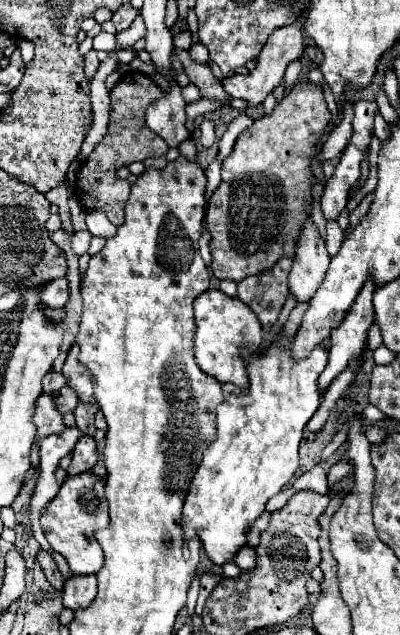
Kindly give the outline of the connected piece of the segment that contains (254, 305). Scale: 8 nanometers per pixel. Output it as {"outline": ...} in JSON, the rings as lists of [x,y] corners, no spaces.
{"outline":[[[282,258],[271,270],[238,283],[237,297],[257,314],[263,326],[273,326],[289,296],[287,276],[292,264],[292,258]]]}

